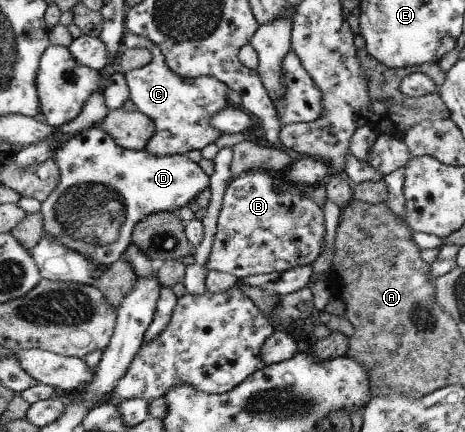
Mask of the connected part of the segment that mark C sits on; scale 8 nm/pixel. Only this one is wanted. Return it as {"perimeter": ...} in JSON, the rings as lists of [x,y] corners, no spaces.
{"perimeter":[[[127,31],[124,32],[122,48],[128,47],[146,47],[149,50],[150,60],[139,69],[133,69],[133,71],[127,71],[122,73],[125,77],[125,83],[127,83],[127,89],[129,93],[129,99],[131,103],[137,107],[137,109],[149,117],[153,121],[153,135],[145,143],[143,151],[149,153],[151,157],[167,157],[170,155],[183,155],[192,149],[203,149],[205,145],[214,143],[214,141],[220,137],[221,133],[217,129],[213,129],[213,125],[209,125],[209,121],[213,119],[215,113],[219,113],[223,107],[227,107],[227,86],[221,81],[217,81],[215,77],[209,76],[197,76],[193,79],[185,79],[185,77],[179,77],[177,73],[170,71],[169,67],[165,65],[164,57],[161,55],[159,48],[149,39],[135,35]]]}

